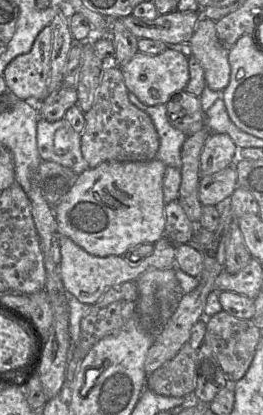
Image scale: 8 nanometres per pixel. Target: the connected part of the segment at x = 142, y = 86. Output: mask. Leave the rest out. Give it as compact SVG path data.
M168 47L160 54L138 52L121 69L128 91L148 106L166 104L175 94L185 90L190 78L188 57L177 47Z

